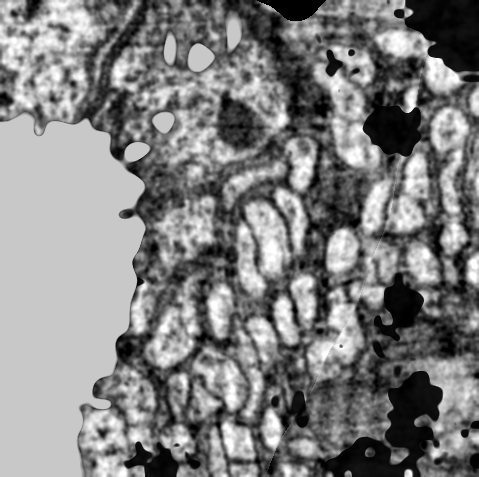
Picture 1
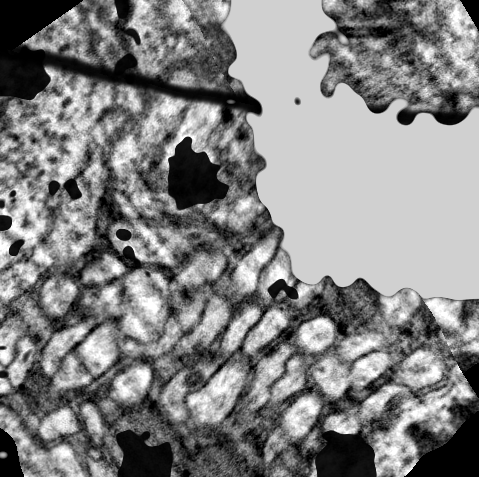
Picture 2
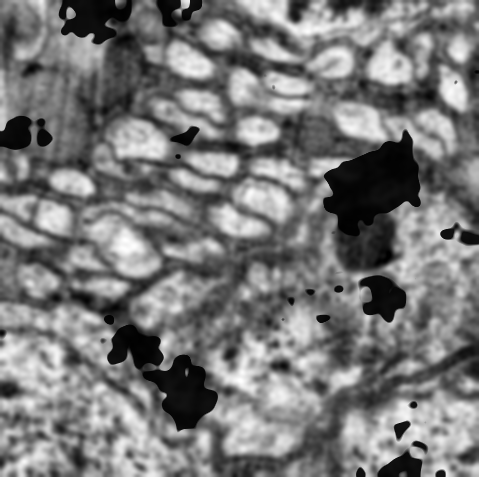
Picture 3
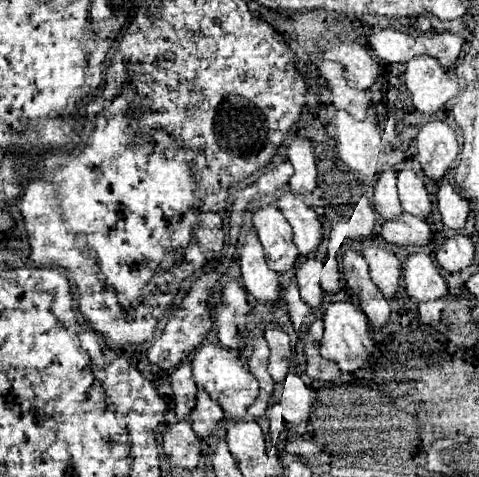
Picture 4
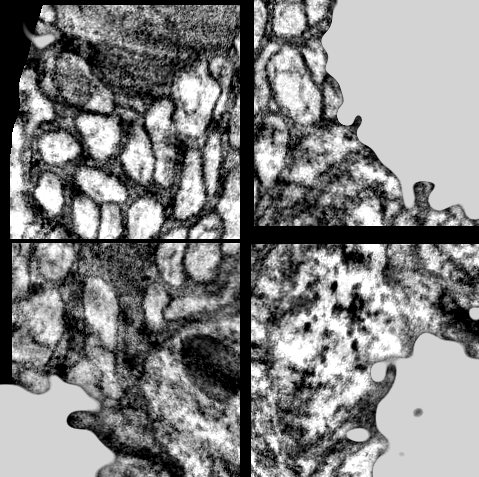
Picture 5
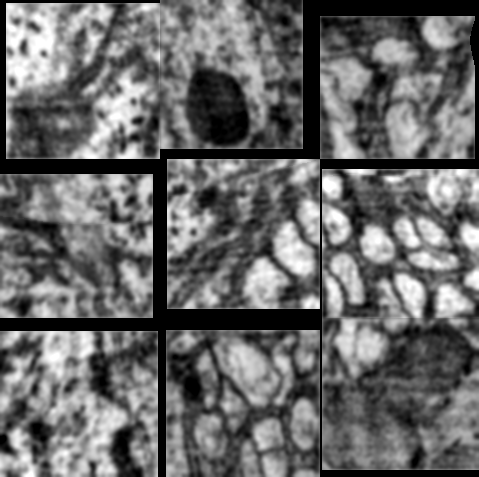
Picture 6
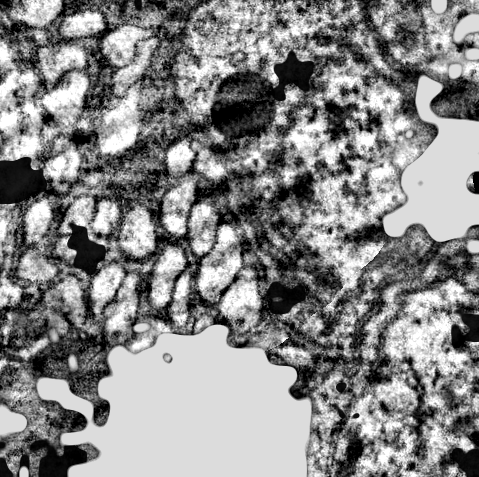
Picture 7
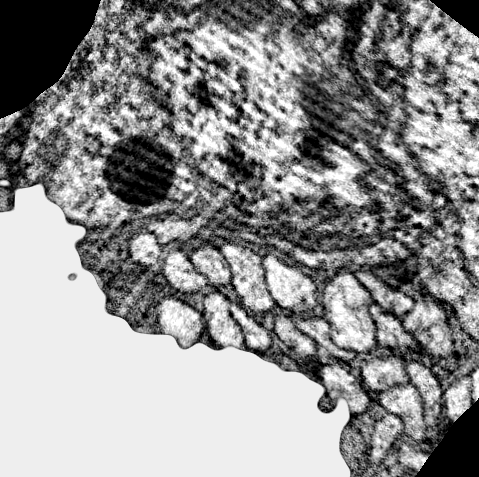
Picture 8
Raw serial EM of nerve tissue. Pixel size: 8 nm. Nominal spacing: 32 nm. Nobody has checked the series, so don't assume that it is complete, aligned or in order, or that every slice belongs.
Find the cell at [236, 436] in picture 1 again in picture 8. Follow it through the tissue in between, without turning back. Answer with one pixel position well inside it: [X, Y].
[378, 375]

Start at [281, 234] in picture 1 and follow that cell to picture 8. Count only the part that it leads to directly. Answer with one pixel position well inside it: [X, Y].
[208, 261]

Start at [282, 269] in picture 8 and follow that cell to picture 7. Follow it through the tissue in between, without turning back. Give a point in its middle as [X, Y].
[240, 307]

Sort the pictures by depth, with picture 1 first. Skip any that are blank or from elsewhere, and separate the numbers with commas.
1, 2, 3, 4, 5, 6, 7, 8

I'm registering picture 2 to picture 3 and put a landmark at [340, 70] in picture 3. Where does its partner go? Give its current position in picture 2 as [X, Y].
[419, 359]

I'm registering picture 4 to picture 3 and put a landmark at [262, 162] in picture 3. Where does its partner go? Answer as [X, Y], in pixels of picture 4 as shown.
[310, 235]

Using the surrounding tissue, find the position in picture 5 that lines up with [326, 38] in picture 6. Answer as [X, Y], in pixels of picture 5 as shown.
[95, 423]

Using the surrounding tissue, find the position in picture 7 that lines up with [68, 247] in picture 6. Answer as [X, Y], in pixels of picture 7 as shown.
[428, 246]

